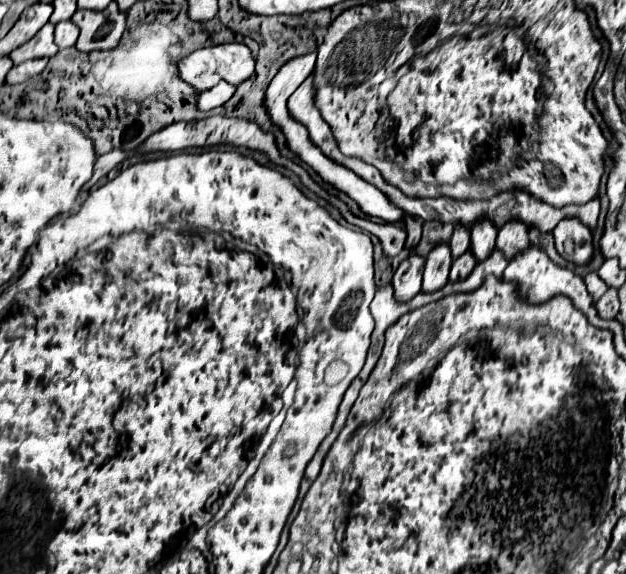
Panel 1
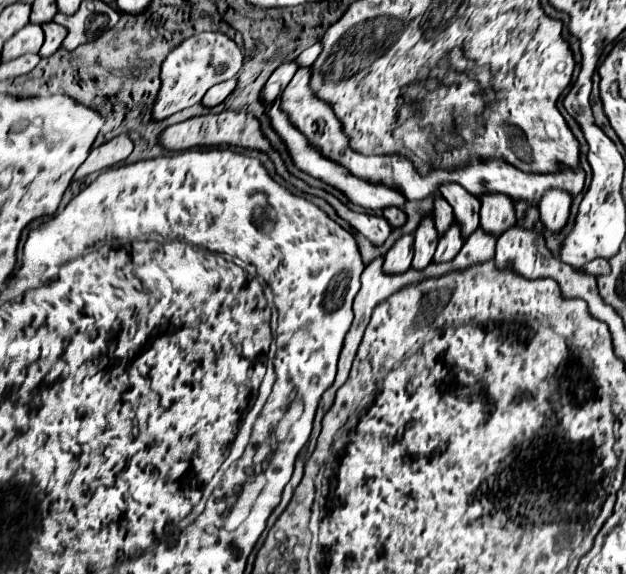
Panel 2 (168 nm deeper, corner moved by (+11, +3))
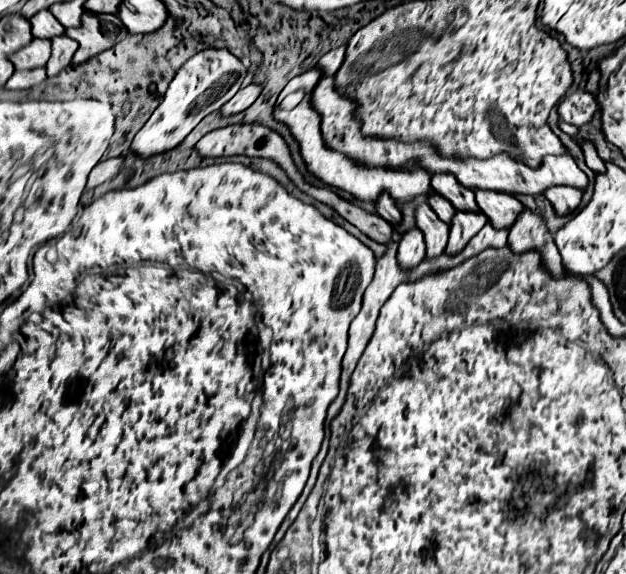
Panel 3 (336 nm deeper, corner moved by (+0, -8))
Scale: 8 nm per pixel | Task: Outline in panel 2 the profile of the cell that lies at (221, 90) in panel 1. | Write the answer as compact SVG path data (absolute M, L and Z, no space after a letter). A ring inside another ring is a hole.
M230 79L230 81L226 81L226 83L218 83L218 85L210 87L208 93L206 93L204 99L202 99L202 105L204 105L204 107L214 107L214 105L222 103L222 101L234 91L236 83L238 83L236 79Z

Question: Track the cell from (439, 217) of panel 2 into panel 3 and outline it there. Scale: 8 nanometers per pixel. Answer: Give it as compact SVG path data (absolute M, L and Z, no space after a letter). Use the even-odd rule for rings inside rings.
M433 194L431 198L429 198L429 206L435 210L435 214L445 222L445 224L451 224L451 220L453 220L453 216L455 216L455 208L451 206L451 202L449 200L445 200L443 196L439 196L439 194Z

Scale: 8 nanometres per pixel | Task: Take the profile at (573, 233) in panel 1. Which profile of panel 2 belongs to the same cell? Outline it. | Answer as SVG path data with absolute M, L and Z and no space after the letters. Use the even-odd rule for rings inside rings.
M550 189L542 195L538 207L540 207L540 219L550 231L560 231L570 215L570 193L562 189Z

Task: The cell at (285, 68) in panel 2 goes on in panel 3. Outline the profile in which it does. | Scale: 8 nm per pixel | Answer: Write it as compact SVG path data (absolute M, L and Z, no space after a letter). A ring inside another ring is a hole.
M313 68L309 72L303 72L299 76L295 76L293 80L289 80L289 84L283 88L283 90L305 90L305 98L293 108L293 110L279 110L275 112L275 120L277 122L285 122L293 134L293 138L299 142L299 148L301 148L301 156L307 164L307 170L317 176L321 182L333 186L333 188L339 188L343 192L349 192L353 194L355 198L363 200L363 202L371 202L375 204L377 202L377 196L381 192L389 192L389 196L393 196L393 200L397 200L397 204L405 204L405 202L411 202L413 198L425 194L429 190L429 172L425 172L423 168L415 168L415 166L409 166L409 168L363 168L355 162L351 162L345 154L341 152L335 152L335 150L329 150L321 138L321 132L319 132L319 124L321 124L321 116L311 108L311 92L315 88L315 84L319 82L321 78L321 70L319 68Z

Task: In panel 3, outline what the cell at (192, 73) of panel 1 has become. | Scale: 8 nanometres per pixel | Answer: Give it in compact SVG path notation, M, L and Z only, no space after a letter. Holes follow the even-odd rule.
M205 48L191 56L175 74L171 80L161 104L157 110L151 114L147 124L137 132L131 148L147 158L151 154L165 152L169 148L175 148L183 142L183 138L211 112L217 112L227 100L235 96L235 92L241 88L245 76L247 76L247 66L233 56L227 48Z

